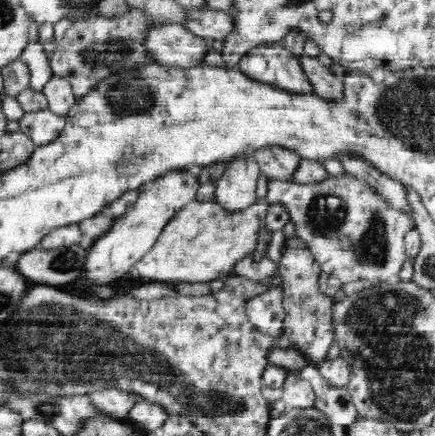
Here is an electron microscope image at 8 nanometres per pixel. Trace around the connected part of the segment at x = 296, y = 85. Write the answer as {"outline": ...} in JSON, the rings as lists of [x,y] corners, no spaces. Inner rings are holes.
{"outline":[[[282,44],[255,47],[241,59],[237,69],[251,79],[297,95],[315,93],[300,59],[284,49]]]}

